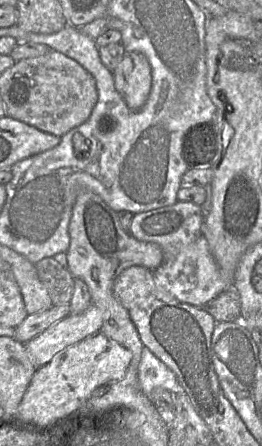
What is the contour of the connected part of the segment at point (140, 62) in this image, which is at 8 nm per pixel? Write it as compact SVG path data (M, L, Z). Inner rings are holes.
M126 51L112 74L115 88L127 106L133 111L140 110L147 102L152 87L152 70L146 56Z

